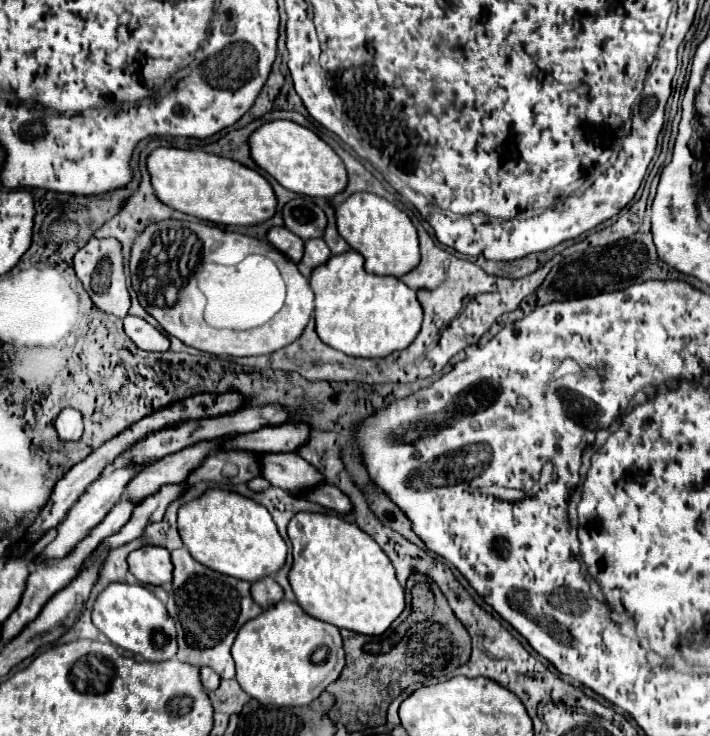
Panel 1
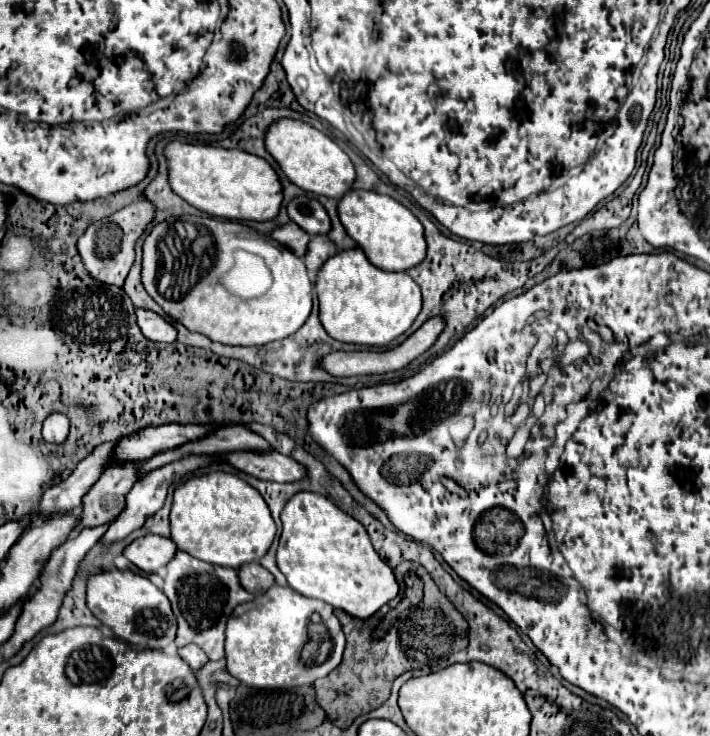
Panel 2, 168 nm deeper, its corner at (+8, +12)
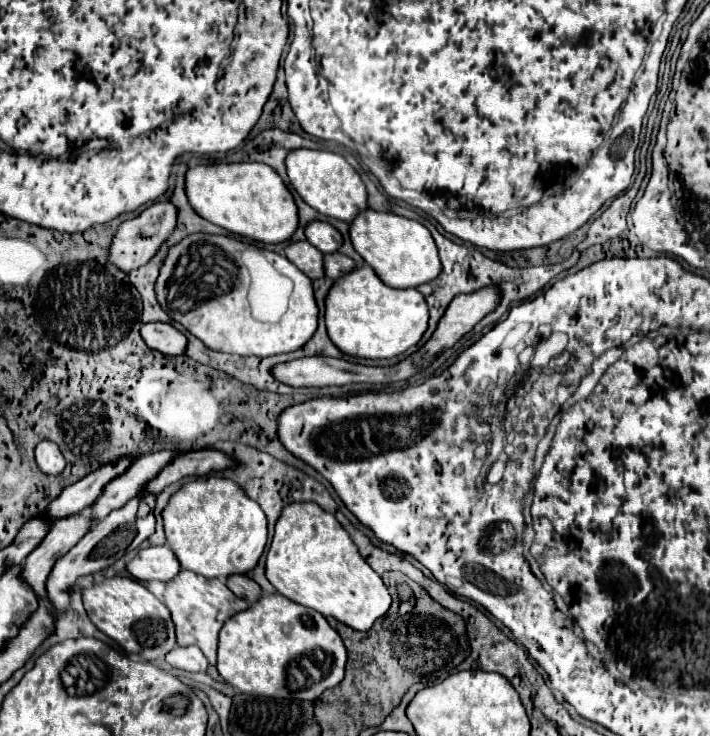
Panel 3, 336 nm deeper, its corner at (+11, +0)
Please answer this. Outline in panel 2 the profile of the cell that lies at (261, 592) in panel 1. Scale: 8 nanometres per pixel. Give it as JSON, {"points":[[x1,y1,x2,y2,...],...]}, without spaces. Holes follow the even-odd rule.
{"points":[[258,562,244,564,244,568,238,570,238,578,240,578,240,584,250,594,264,594,274,584,274,576,266,568,262,568]]}

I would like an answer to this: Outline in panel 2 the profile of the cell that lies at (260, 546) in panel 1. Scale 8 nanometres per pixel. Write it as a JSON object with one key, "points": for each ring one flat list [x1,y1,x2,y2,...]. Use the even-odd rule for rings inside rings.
{"points":[[220,470,188,478,174,490,170,524,172,540,178,550,204,562,232,568,240,568,246,562,258,562,276,536,276,524,260,492,240,476]]}

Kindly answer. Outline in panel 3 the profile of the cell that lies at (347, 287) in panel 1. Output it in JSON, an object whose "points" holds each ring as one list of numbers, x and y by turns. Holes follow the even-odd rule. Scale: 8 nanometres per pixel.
{"points":[[369,266,335,280,325,298,325,324,333,344,349,356,357,358,393,358,415,346,427,330,429,310,425,298,415,290,395,290,383,284]]}

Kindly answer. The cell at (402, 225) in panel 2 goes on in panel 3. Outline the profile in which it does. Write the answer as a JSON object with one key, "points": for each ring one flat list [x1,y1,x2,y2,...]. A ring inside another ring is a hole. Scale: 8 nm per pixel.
{"points":[[367,208,365,212,359,212,351,222,349,236,359,256,391,288,417,288,425,282,431,282,441,272,437,246,429,230,417,220]]}

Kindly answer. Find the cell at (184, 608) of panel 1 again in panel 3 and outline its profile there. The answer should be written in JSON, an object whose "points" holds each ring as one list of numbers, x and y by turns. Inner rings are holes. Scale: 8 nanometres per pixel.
{"points":[[181,570,173,580,167,582,163,602,169,608,177,630,177,644,181,648,199,646,209,664,217,662,219,630,225,624,225,620,247,608,247,602,237,598,221,578,205,578,189,570]]}

